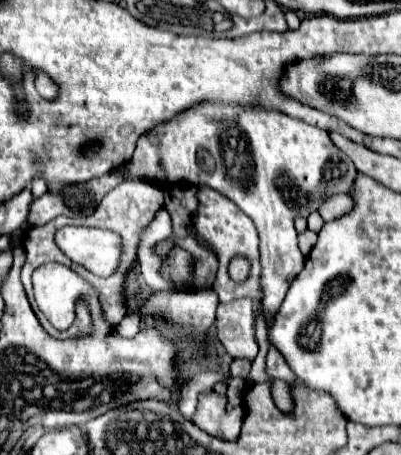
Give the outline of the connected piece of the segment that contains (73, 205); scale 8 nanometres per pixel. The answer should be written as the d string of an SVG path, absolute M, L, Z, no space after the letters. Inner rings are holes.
M212 103L194 105L192 109L184 111L184 115L178 115L178 117L174 117L172 121L168 121L168 123L156 127L156 129L150 131L150 133L146 133L146 137L148 137L148 139L140 139L140 141L138 141L132 159L130 159L124 167L114 169L114 171L110 171L110 173L106 173L106 175L102 175L102 177L90 179L90 181L86 181L86 183L66 185L66 187L62 187L60 191L54 191L54 193L52 193L52 191L46 191L42 197L34 199L34 201L32 201L32 207L30 207L30 225L44 225L44 223L48 223L50 219L54 219L54 217L58 217L58 215L68 215L68 217L90 215L90 213L96 209L96 205L98 205L98 193L106 193L106 191L114 189L114 187L116 187L116 181L114 181L116 177L124 177L124 179L142 179L142 181L152 181L152 183L162 183L162 185L180 185L180 183L194 185L194 183L196 183L196 151L202 147L202 149L206 149L206 151L216 159L216 171L214 171L214 175L204 177L204 183L208 183L210 187L214 187L216 191L220 191L224 197L228 197L230 201L234 201L234 203L254 221L256 229L258 229L258 235L260 235L260 261L262 261L262 289L264 289L262 307L264 307L264 313L276 311L276 309L282 305L282 299L284 299L284 295L286 295L286 291L288 291L292 279L302 271L306 260L305 256L300 253L300 249L298 249L298 235L296 235L296 229L294 229L294 219L298 219L298 217L308 217L312 211L316 211L322 201L326 201L328 197L332 197L332 195L328 195L328 193L334 193L334 195L346 193L346 191L350 189L350 181L352 181L350 175L352 175L354 163L350 163L350 159L346 159L346 155L332 143L332 139L328 137L326 131L316 129L316 127L304 123L304 121L298 121L298 119L288 117L288 115L284 115L284 113L278 113L278 111L264 111L264 109L250 109L250 111L248 111L248 109L240 109L238 105L212 105Z

